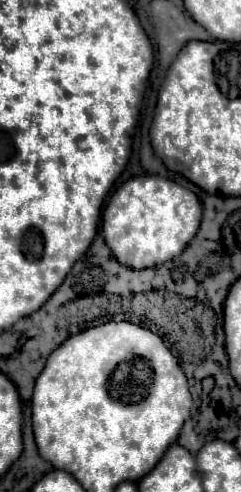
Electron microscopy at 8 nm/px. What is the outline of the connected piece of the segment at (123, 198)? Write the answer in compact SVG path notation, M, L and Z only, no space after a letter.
M139 175L123 183L103 211L103 235L119 263L147 269L171 261L195 237L201 223L201 201L187 187L159 175Z

